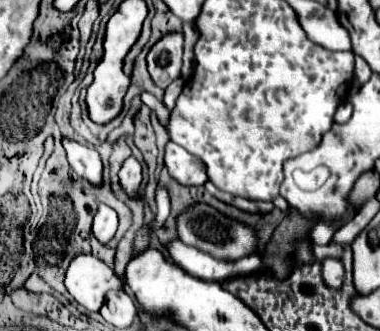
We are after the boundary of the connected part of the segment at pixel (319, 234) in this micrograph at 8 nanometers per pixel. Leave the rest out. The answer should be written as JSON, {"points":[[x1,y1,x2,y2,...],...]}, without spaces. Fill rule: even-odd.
{"points":[[318,221,318,225,314,225,310,229,308,239,314,245,326,245,326,243,332,241,336,231,338,231,338,225,334,225,334,221]]}

